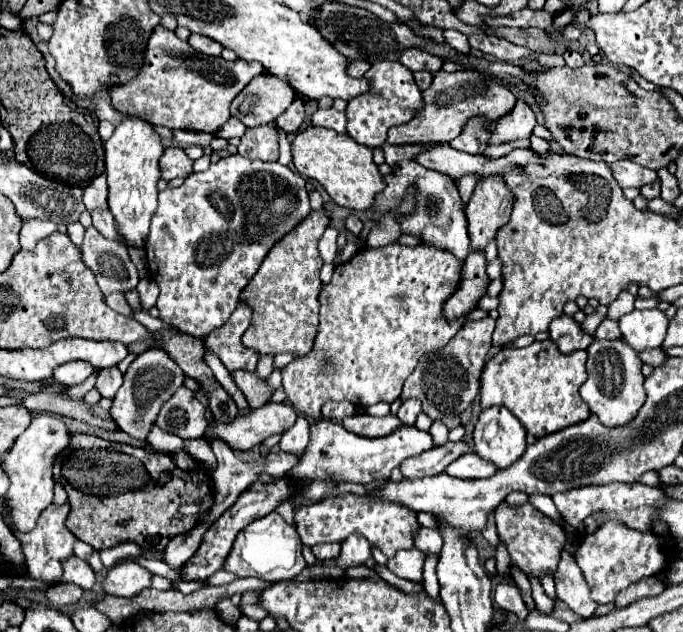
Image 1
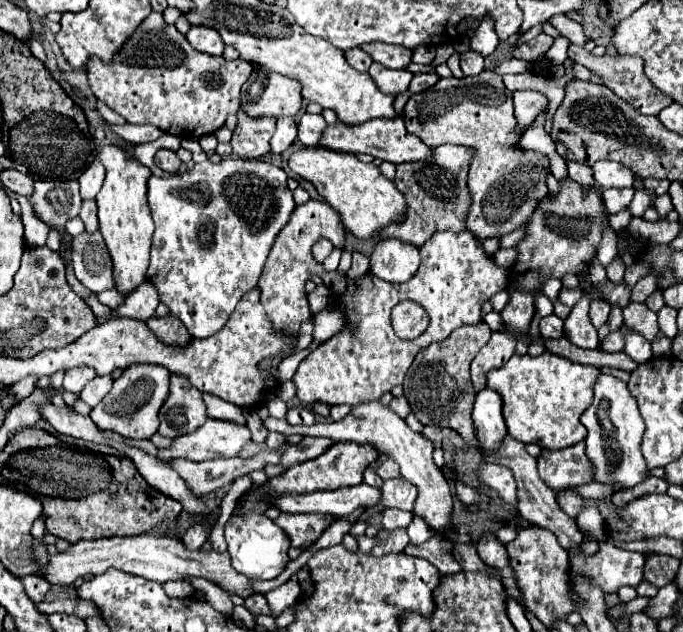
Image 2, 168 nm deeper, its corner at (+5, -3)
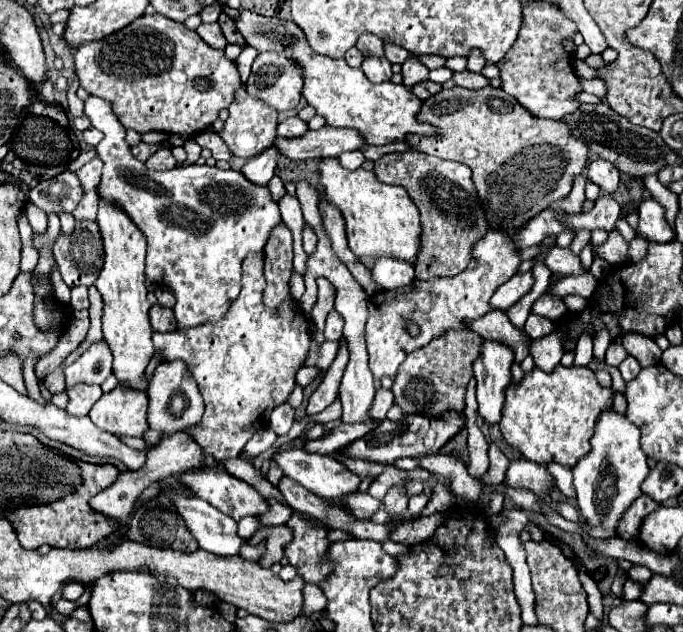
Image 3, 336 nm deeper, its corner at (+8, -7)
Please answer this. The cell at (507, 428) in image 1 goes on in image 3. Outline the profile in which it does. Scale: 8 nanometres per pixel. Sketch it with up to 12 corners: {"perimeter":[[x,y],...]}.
{"perimeter":[[484,341],[474,363],[478,415],[488,425],[502,417],[514,353]]}

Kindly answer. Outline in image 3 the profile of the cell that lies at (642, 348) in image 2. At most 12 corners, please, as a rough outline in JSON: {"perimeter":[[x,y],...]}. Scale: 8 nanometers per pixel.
{"perimeter":[[632,355],[620,363],[624,381],[632,381],[642,367]]}

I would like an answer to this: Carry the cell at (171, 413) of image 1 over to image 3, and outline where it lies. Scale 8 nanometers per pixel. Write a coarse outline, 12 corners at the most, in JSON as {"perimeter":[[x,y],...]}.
{"perimeter":[[164,361],[148,387],[150,429],[200,423],[202,395],[186,363]]}

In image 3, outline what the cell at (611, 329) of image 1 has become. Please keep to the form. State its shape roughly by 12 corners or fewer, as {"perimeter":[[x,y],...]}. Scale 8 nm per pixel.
{"perimeter":[[616,339],[608,345],[604,361],[618,367],[626,349]]}

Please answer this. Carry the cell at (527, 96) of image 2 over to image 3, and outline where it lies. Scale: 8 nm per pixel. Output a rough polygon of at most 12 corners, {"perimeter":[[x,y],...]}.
{"perimeter":[[548,3],[524,5],[500,63],[502,89],[532,115],[580,105],[576,25]]}

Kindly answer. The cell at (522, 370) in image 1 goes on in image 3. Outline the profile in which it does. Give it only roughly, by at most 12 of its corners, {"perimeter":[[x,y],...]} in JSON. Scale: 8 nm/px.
{"perimeter":[[588,367],[510,383],[500,431],[534,463],[574,463],[612,407]]}

